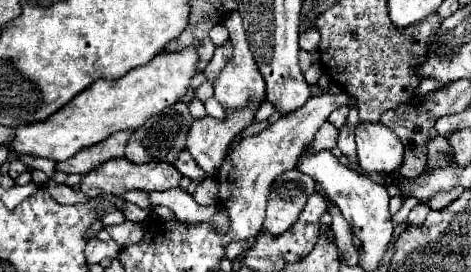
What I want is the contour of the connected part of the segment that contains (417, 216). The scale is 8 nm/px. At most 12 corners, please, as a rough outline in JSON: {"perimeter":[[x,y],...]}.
{"perimeter":[[418,204],[410,210],[408,224],[424,224],[430,208]]}

